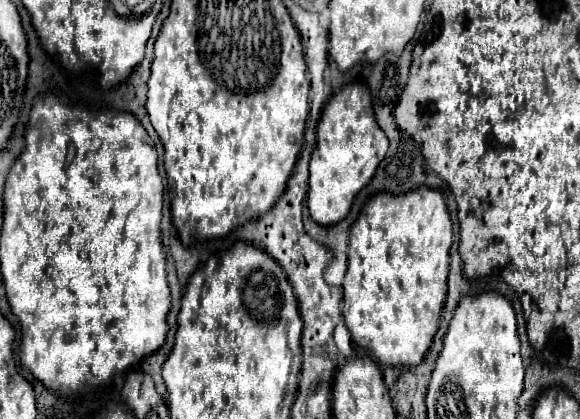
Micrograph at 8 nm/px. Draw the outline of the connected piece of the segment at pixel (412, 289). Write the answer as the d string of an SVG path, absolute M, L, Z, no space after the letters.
M414 188L408 194L388 194L388 192L378 192L374 194L362 208L360 216L356 218L356 222L350 228L350 242L348 242L348 270L344 276L344 320L346 320L346 328L352 334L352 340L366 348L372 350L372 356L376 356L376 360L382 366L416 366L422 362L422 356L428 352L430 344L432 344L432 336L438 330L438 318L442 312L442 304L446 298L446 280L448 280L448 268L450 268L450 246L452 246L452 222L448 216L448 206L444 202L444 196L440 190L436 188Z

